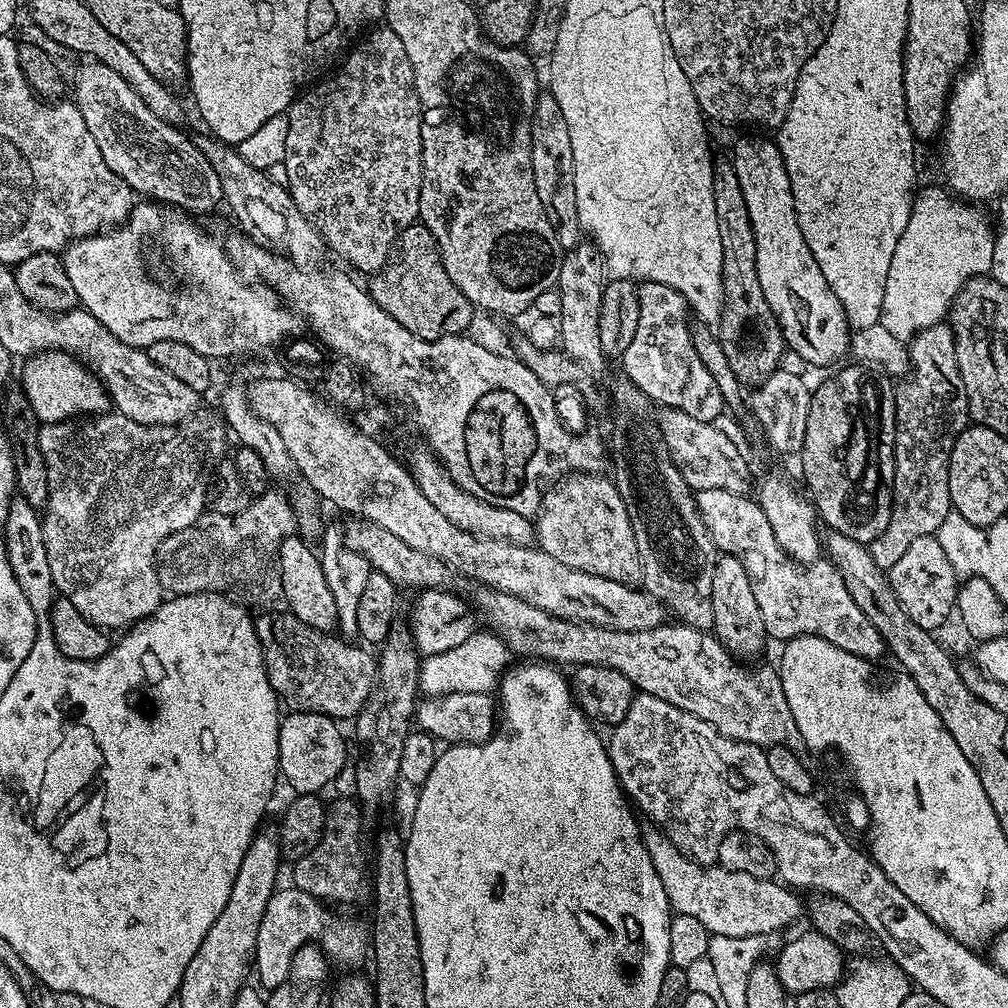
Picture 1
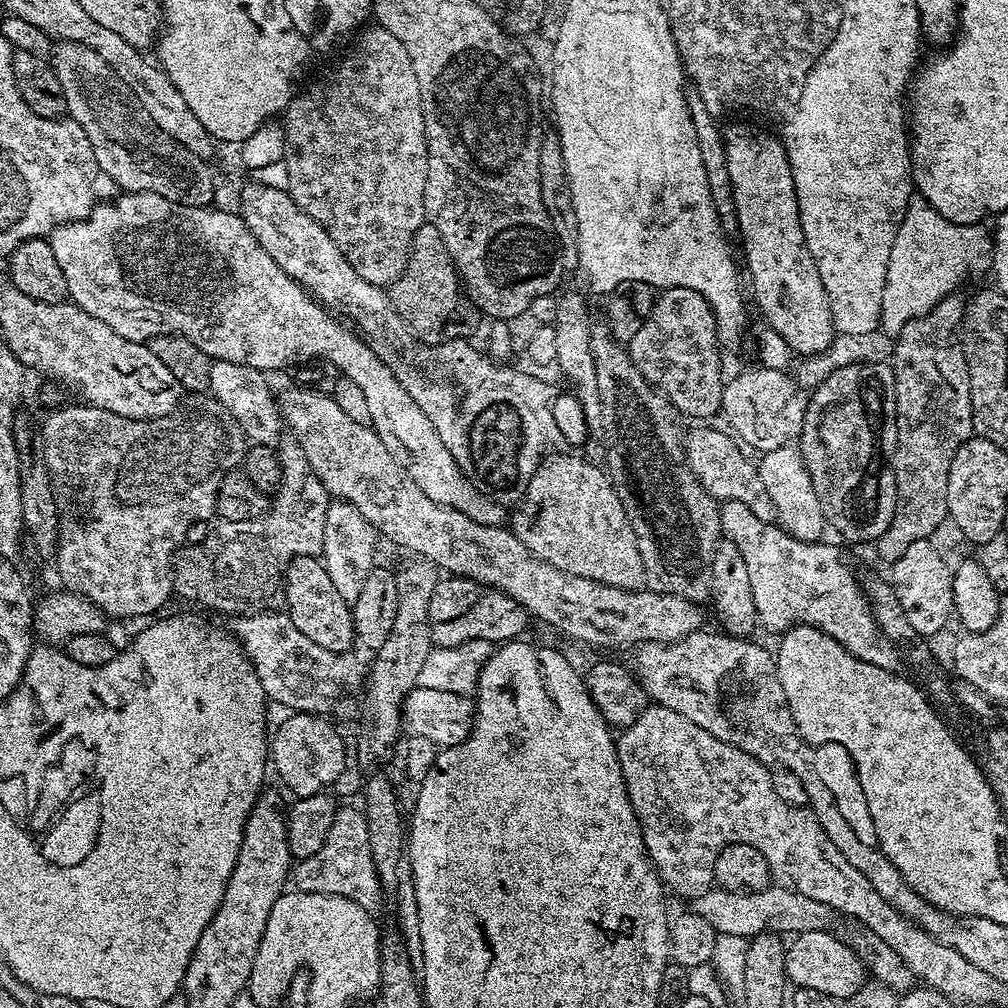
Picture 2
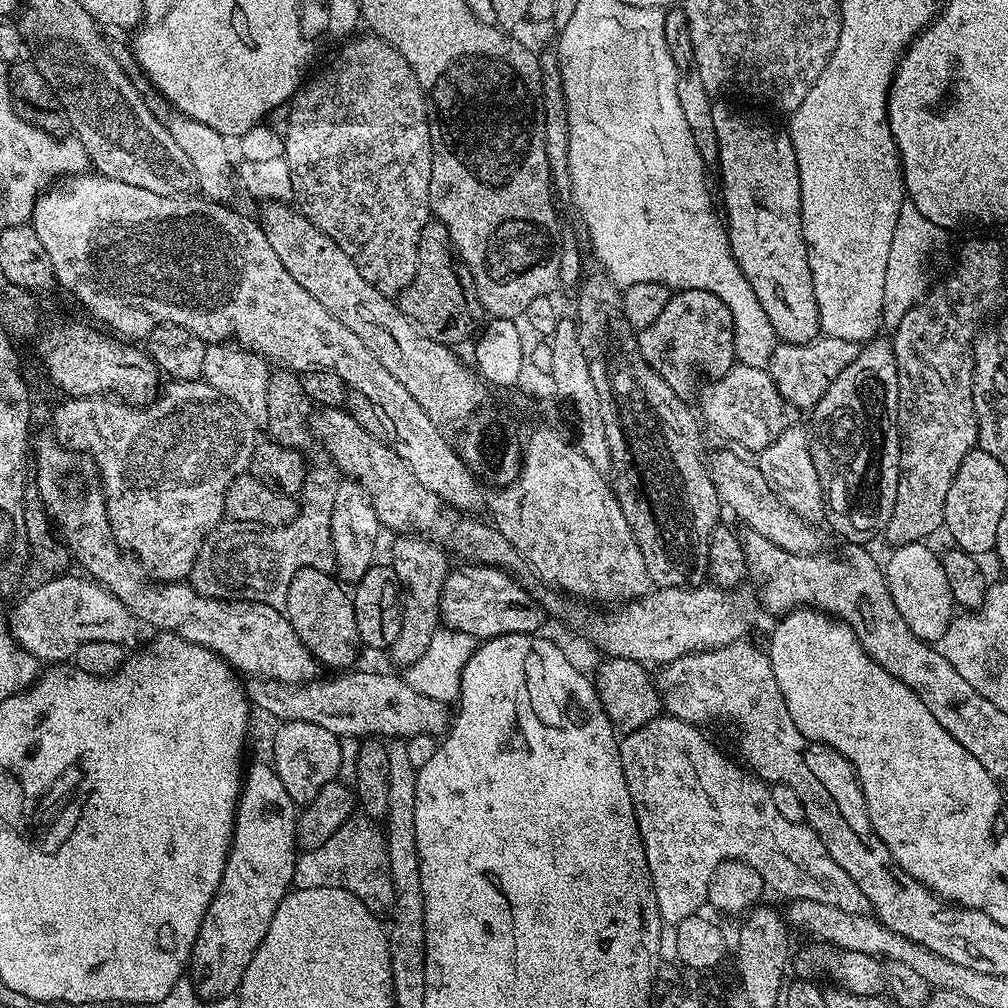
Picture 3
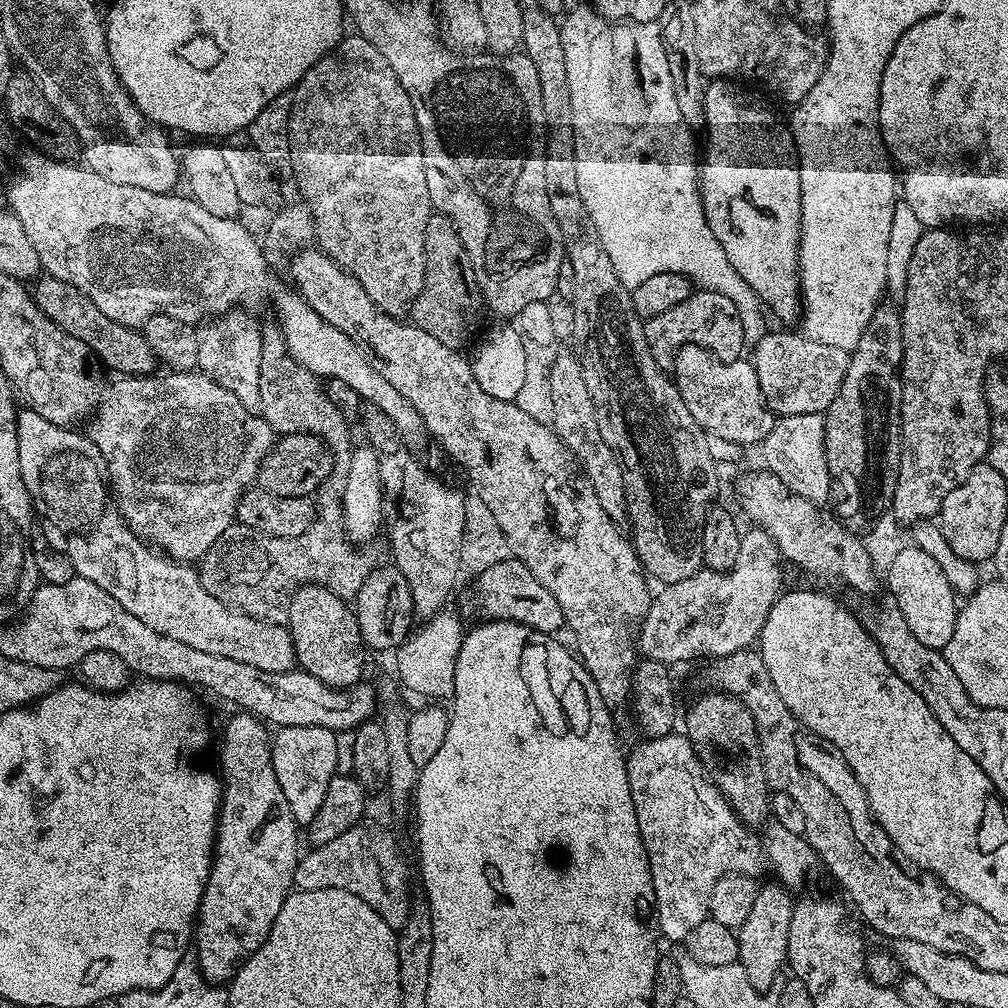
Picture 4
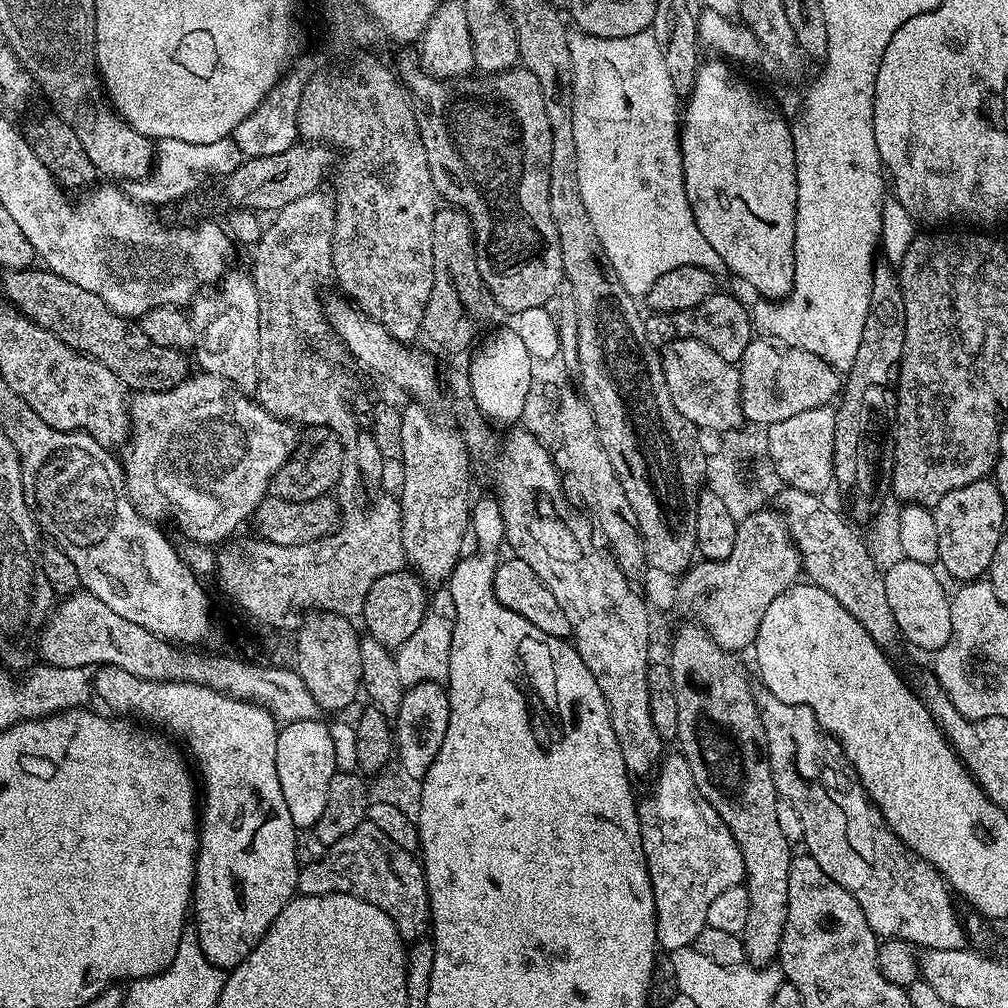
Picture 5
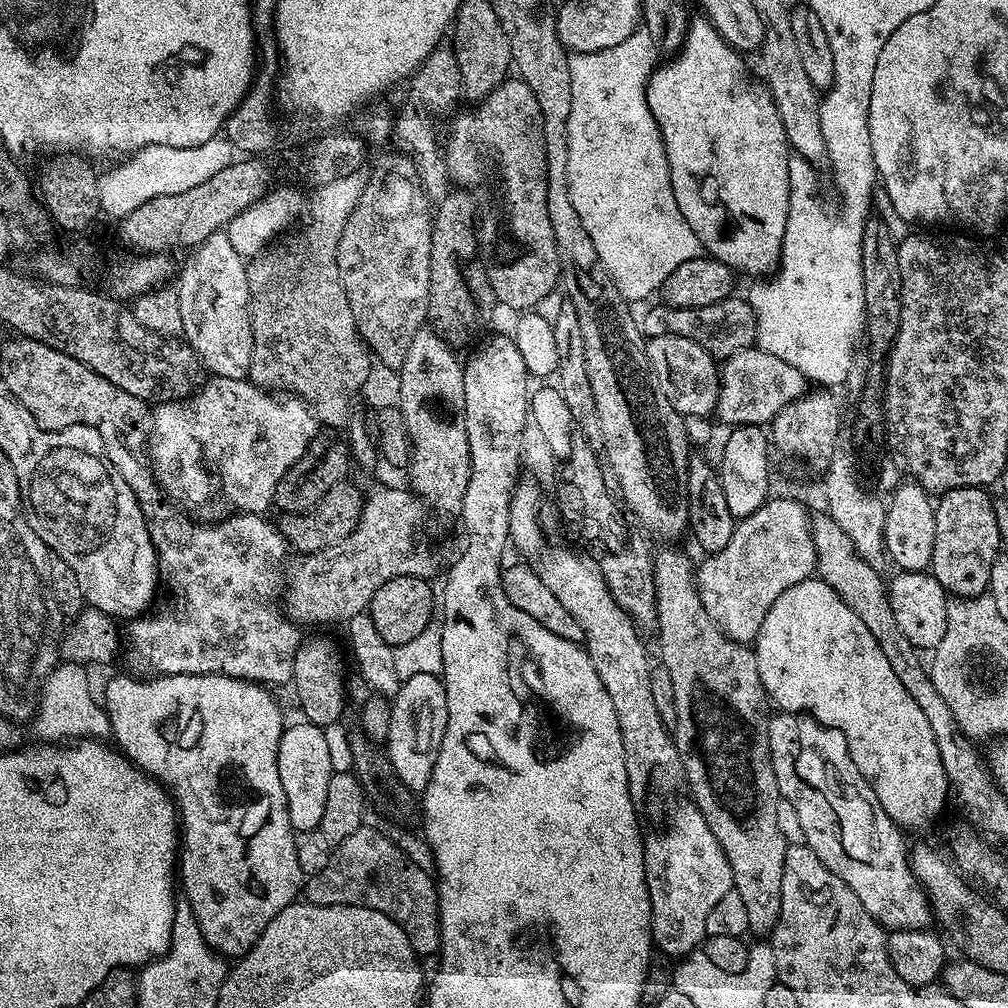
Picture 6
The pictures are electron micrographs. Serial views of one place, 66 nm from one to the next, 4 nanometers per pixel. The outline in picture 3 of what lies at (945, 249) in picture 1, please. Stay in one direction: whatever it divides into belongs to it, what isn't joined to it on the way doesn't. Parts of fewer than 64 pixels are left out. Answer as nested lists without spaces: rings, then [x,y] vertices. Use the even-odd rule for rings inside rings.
[[[904,199],[898,214],[898,226],[890,241],[890,258],[886,258],[886,286],[882,290],[882,324],[885,329],[896,329],[898,322],[902,322],[902,318],[906,318],[913,306],[928,293],[928,259],[936,248],[939,236],[942,236],[941,229],[930,222],[930,218],[926,218],[912,200]]]

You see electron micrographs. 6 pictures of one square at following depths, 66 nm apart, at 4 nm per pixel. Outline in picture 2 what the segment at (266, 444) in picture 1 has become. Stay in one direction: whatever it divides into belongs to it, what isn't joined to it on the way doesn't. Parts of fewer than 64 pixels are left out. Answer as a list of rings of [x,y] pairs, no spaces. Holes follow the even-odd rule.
[[[212,360],[208,392],[215,400],[222,402],[226,410],[230,410],[230,414],[236,419],[238,426],[242,426],[245,437],[252,444],[276,446],[281,440],[282,417],[277,397],[274,392],[272,396],[271,390],[268,389],[268,380],[269,377],[257,368],[238,362]]]

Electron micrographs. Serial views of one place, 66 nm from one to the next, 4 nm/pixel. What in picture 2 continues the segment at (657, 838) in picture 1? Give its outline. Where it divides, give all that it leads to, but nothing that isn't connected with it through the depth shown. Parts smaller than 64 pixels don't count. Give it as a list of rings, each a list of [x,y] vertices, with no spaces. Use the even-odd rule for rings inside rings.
[[[719,886],[709,887],[695,897],[694,910],[714,930],[722,936],[756,936],[759,932],[775,932],[777,934],[795,934],[810,930],[829,931],[833,927],[834,913],[830,906],[817,902],[815,898],[806,898],[806,894],[798,894],[794,890],[786,890],[769,886],[761,892],[729,892]]]

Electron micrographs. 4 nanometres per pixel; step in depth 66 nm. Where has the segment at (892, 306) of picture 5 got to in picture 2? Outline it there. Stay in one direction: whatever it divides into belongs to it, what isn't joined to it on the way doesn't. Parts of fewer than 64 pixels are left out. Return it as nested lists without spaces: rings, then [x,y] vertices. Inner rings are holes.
[[[891,363],[851,364],[834,370],[808,396],[798,437],[824,519],[848,540],[874,542],[896,509],[892,451],[896,449],[896,399]]]

